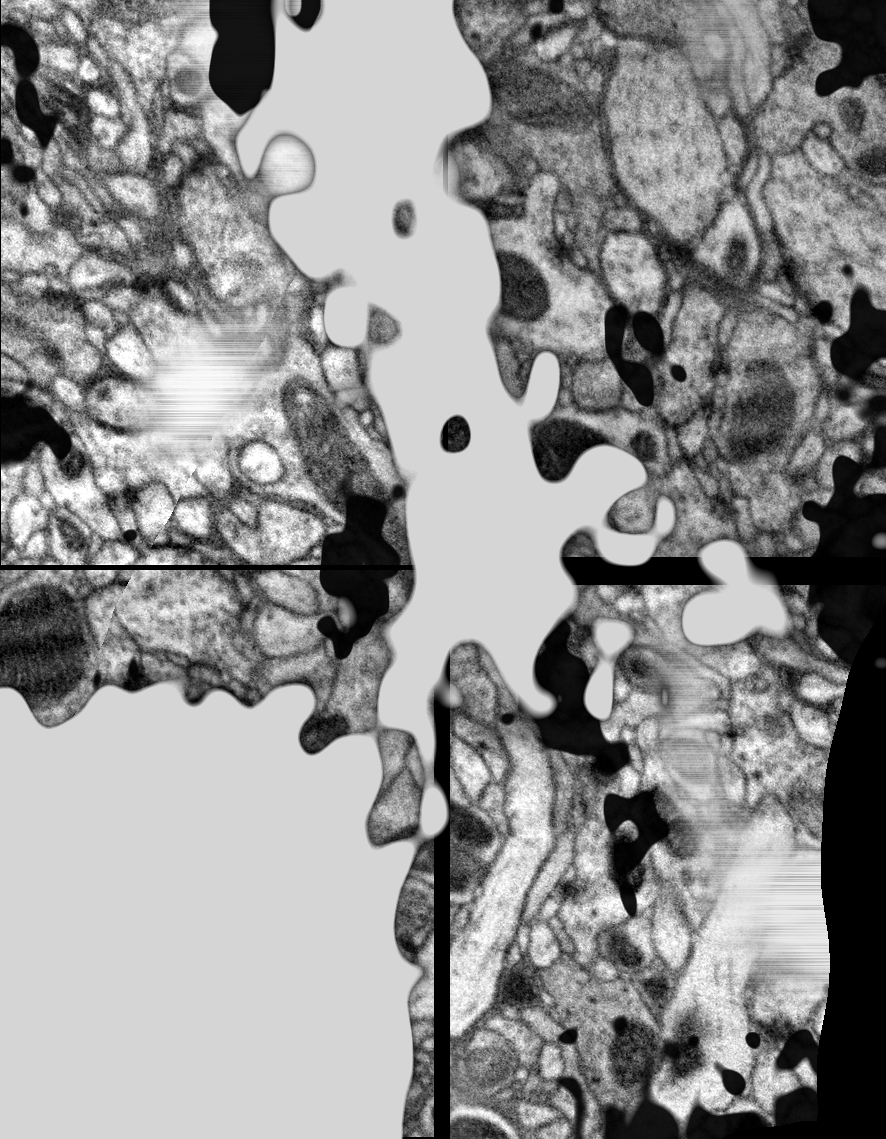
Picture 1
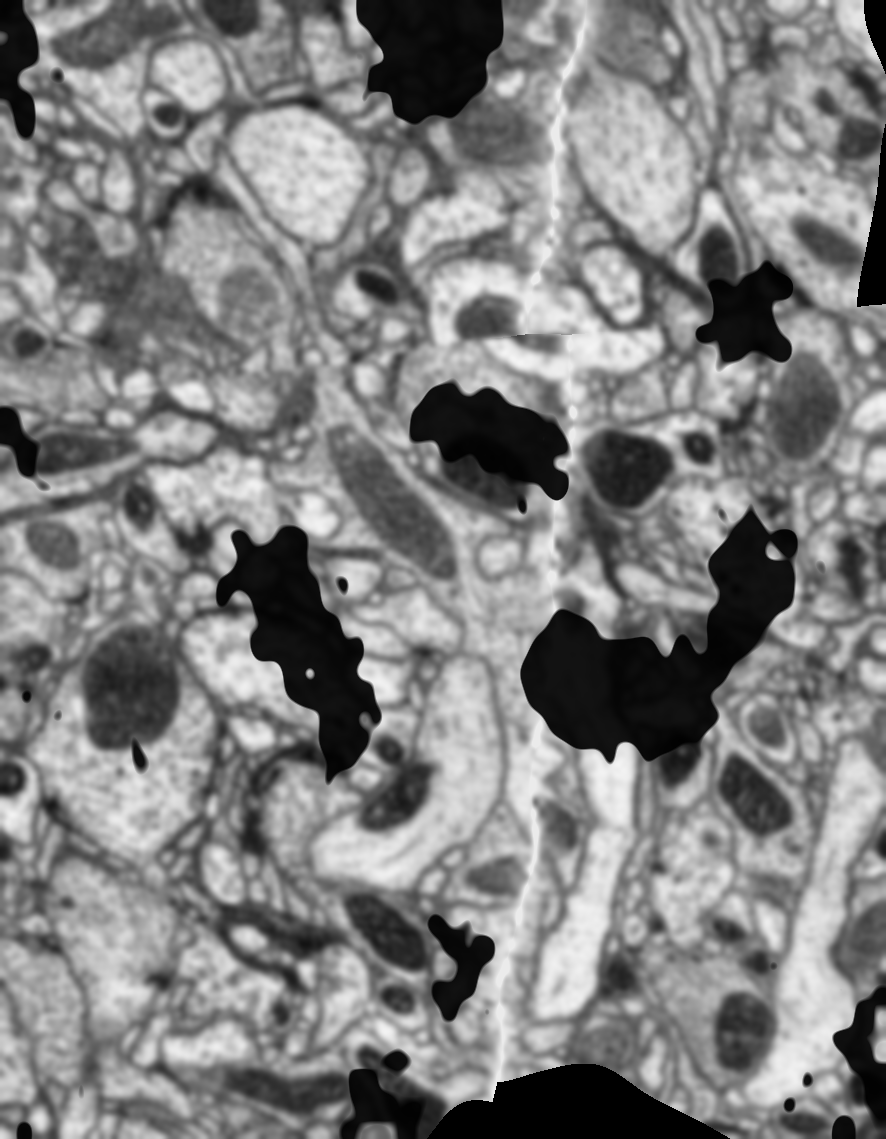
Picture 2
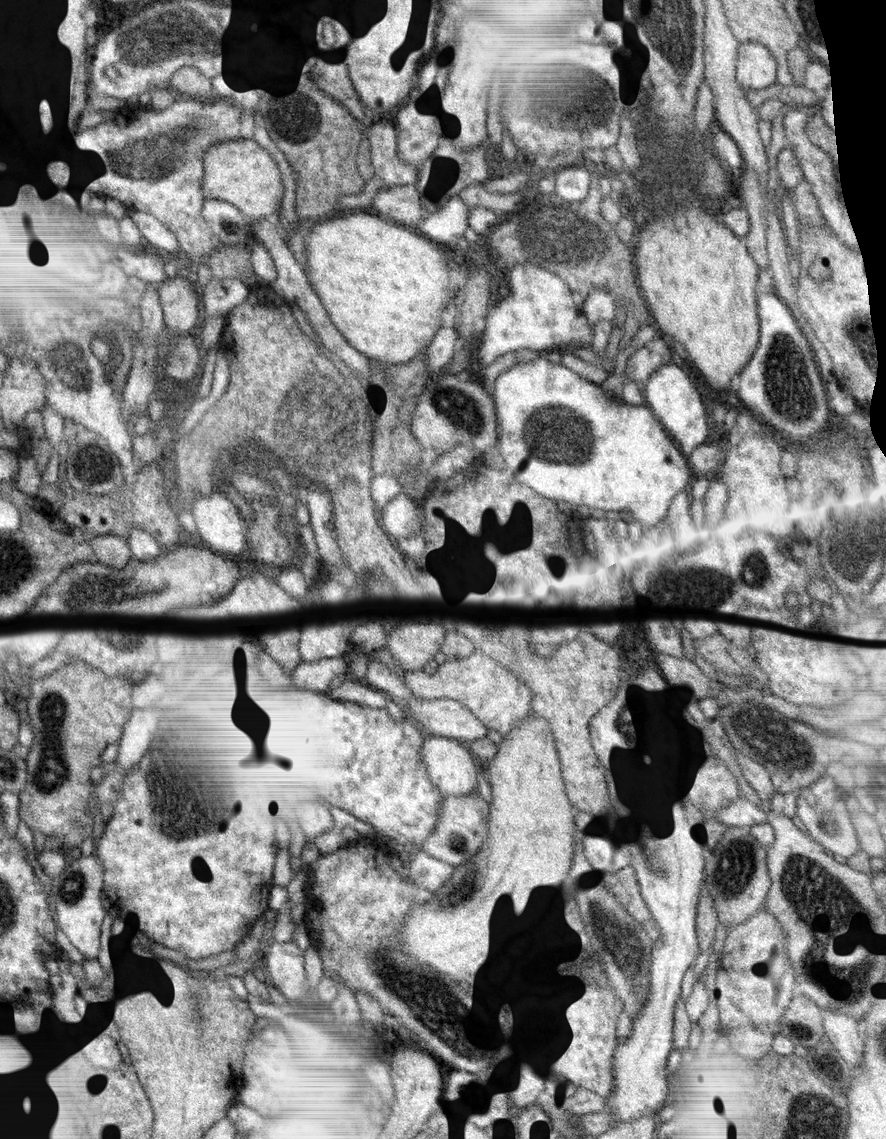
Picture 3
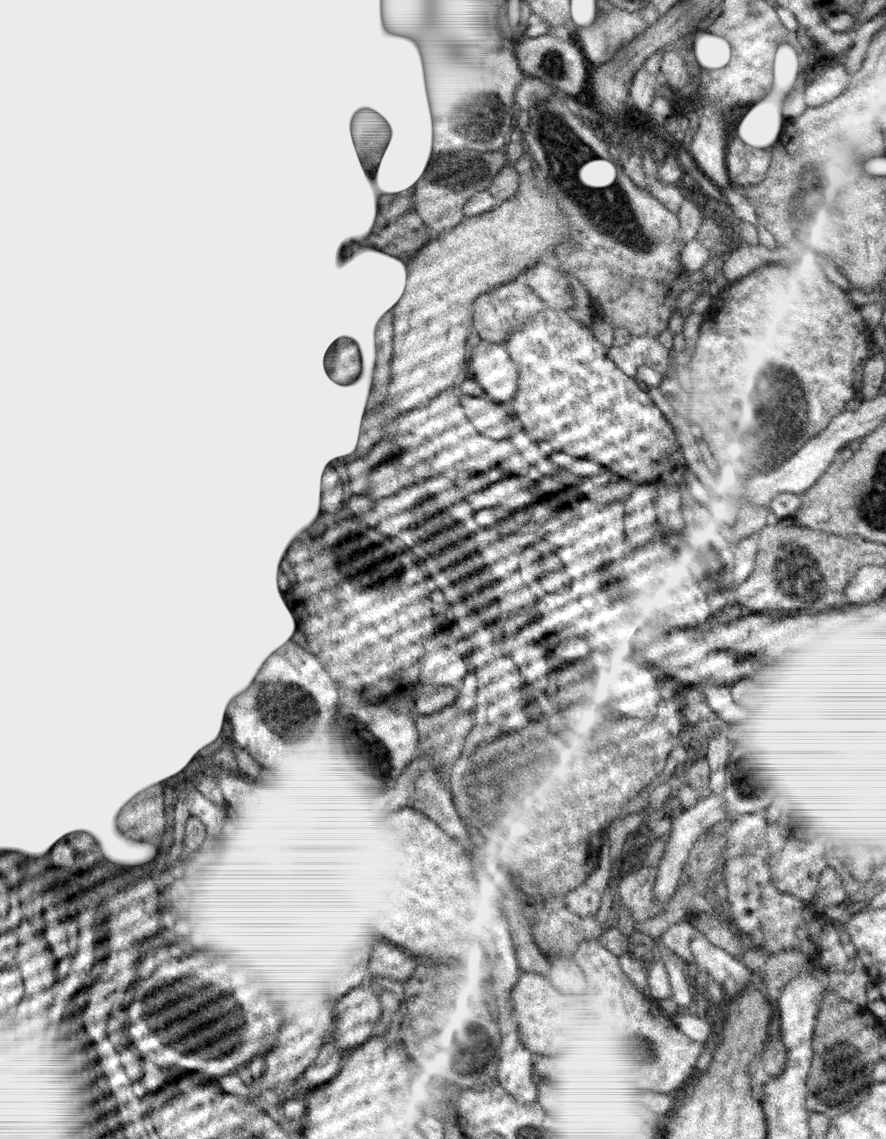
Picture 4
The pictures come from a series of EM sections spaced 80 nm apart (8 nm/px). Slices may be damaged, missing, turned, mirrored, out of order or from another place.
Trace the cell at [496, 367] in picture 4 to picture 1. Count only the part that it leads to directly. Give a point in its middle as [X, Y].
[281, 633]

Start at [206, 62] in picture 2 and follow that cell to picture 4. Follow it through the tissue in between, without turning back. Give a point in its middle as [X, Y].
[549, 1021]

